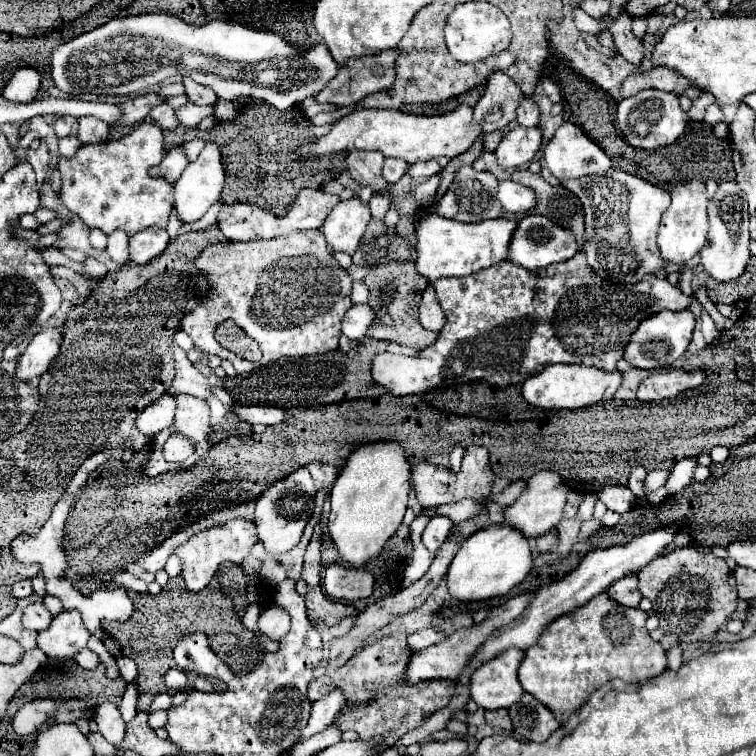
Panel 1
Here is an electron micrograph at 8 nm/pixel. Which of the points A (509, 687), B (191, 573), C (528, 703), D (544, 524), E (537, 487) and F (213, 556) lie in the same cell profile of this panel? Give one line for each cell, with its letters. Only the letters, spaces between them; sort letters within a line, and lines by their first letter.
A
B F
C
D E

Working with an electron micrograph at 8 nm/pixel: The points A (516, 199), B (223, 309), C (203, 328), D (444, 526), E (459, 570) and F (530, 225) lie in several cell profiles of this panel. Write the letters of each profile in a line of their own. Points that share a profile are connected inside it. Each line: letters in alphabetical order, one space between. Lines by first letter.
A
B C
D
E
F

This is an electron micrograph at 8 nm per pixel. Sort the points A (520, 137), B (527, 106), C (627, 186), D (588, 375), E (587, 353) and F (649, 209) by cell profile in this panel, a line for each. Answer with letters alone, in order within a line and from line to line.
A
B
C F
D
E

